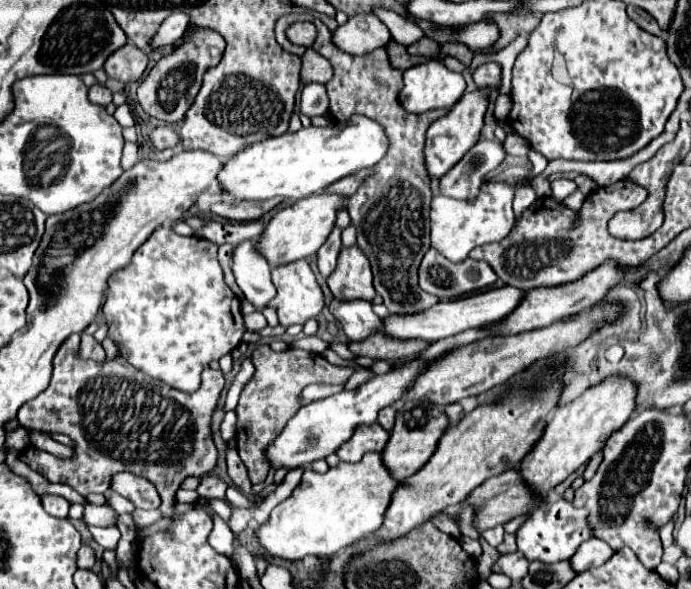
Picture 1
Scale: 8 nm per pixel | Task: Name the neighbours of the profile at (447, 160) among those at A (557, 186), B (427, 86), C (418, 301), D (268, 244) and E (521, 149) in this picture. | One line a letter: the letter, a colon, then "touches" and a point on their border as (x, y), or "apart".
A: apart
B: touches (455, 102)
C: touches (425, 142)
D: apart
E: apart

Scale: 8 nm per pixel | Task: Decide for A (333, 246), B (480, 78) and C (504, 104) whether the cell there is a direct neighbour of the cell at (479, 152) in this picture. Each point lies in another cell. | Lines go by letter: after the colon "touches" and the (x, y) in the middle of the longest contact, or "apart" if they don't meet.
A: apart
B: apart
C: apart

